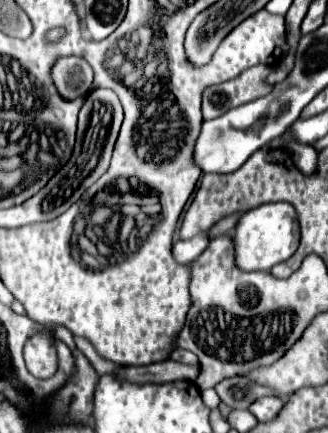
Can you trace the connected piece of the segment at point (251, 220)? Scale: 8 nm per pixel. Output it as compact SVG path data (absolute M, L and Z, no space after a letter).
M272 202L248 210L246 214L240 216L232 240L234 240L234 264L240 270L244 272L270 270L272 266L288 260L298 248L300 224L294 206L288 202Z

